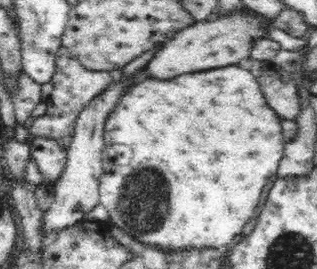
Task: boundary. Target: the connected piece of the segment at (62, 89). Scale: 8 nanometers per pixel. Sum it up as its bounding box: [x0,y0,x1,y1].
[28,46,113,148]

